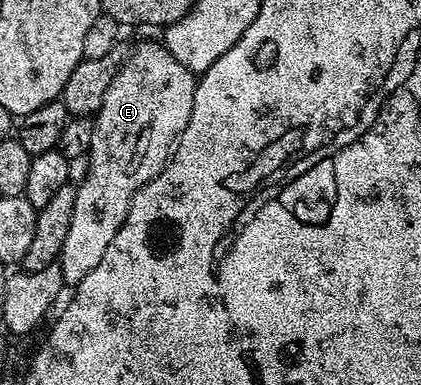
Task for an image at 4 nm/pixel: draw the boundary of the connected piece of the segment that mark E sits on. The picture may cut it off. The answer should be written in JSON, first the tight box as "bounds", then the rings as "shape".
{"bounds":[60,41,197,288],"shape":[[[160,41],[141,42],[132,51],[117,70],[111,80],[111,88],[103,96],[103,104],[93,118],[91,132],[91,148],[87,155],[89,171],[82,182],[76,183],[74,210],[71,212],[71,224],[67,231],[67,240],[63,243],[60,254],[62,280],[69,288],[76,287],[78,282],[103,260],[103,252],[107,252],[107,244],[115,240],[115,232],[123,224],[129,211],[131,200],[139,188],[146,186],[169,163],[169,156],[183,128],[187,128],[187,120],[191,120],[191,104],[195,104],[195,88],[197,78],[190,70],[183,68],[175,56]]]}

